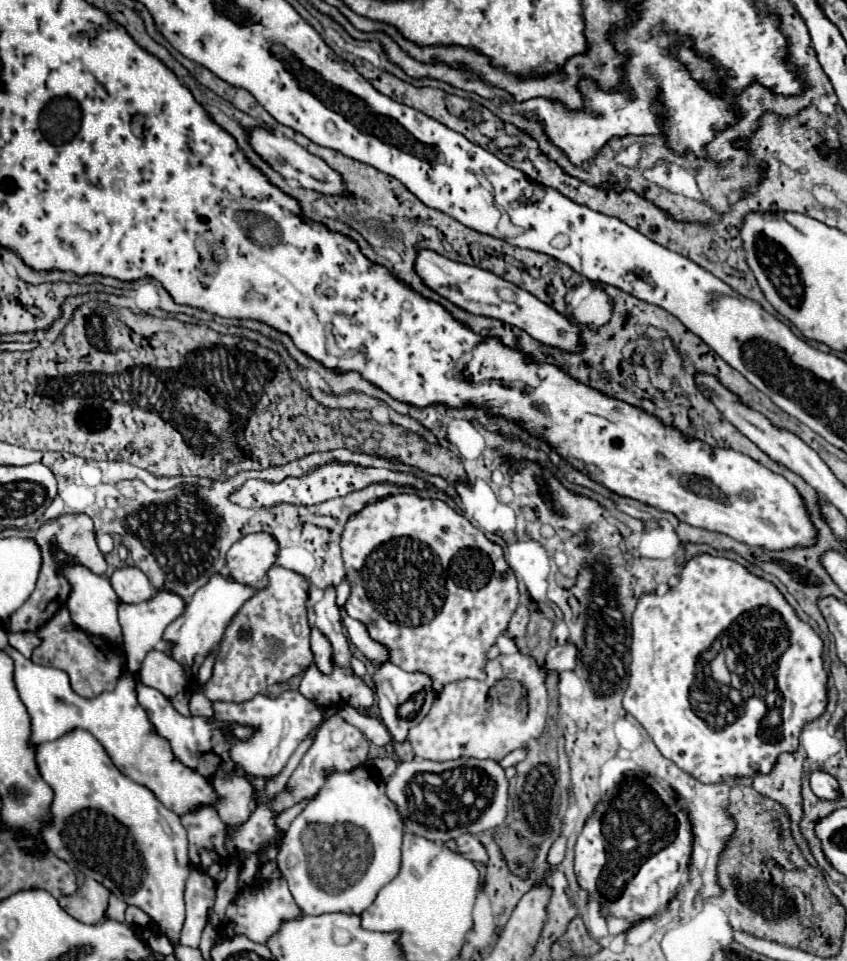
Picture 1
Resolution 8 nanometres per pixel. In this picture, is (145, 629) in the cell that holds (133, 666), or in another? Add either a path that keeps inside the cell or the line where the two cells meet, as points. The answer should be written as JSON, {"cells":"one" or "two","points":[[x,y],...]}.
{"cells":"one","points":[[136,648]]}

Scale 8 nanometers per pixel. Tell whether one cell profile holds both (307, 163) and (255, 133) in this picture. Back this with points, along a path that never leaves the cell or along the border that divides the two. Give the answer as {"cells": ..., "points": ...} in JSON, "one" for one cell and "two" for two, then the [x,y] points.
{"cells":"one","points":[[281,149]]}

